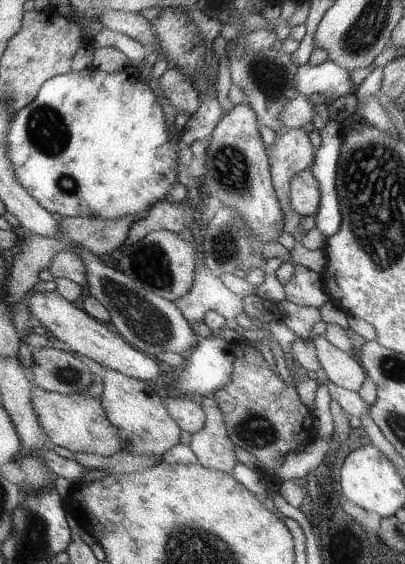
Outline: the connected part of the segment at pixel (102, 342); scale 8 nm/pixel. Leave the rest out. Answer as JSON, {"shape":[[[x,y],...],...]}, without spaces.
{"shape":[[[58,291],[34,292],[28,306],[31,314],[46,326],[47,336],[51,335],[69,344],[74,352],[91,358],[102,368],[110,368],[110,370],[122,372],[128,378],[141,381],[157,382],[165,378],[156,357],[146,356],[144,352],[140,352],[140,349],[131,345],[120,333],[112,332],[107,324],[102,324],[86,309],[78,308],[71,300],[66,300]]]}

